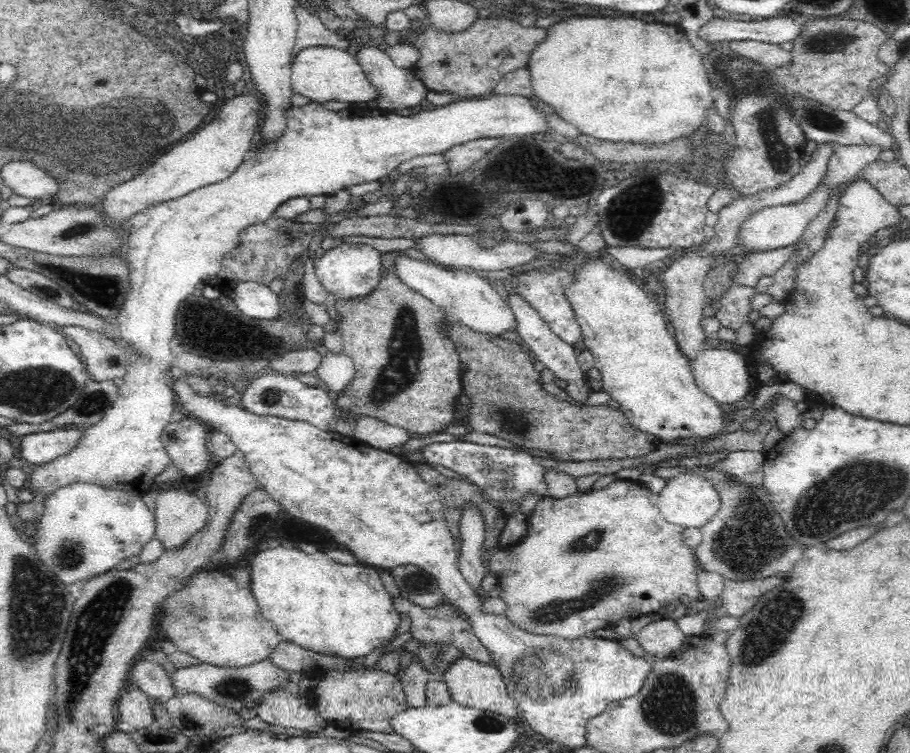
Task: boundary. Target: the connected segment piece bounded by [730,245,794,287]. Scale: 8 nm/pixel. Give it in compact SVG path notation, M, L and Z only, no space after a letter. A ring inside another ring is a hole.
M792 245L759 253L752 253L744 258L741 264L736 264L734 274L730 281L734 285L746 285L754 287L762 276L772 276L788 258L792 256Z

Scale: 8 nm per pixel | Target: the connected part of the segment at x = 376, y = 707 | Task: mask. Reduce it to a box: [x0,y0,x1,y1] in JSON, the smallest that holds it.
[314,664,409,734]

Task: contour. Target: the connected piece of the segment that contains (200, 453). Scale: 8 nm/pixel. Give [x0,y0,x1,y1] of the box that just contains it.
[158,418,211,476]

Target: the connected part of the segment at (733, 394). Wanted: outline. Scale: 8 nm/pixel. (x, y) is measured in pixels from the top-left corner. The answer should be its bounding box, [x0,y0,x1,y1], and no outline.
[691,348,753,407]

